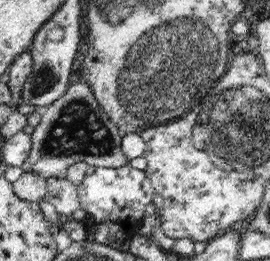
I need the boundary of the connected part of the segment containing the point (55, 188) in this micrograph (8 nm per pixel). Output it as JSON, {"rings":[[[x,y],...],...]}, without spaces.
{"rings":[[[51,177],[46,180],[46,198],[54,204],[60,219],[71,218],[71,214],[80,208],[77,186],[67,178]]]}

